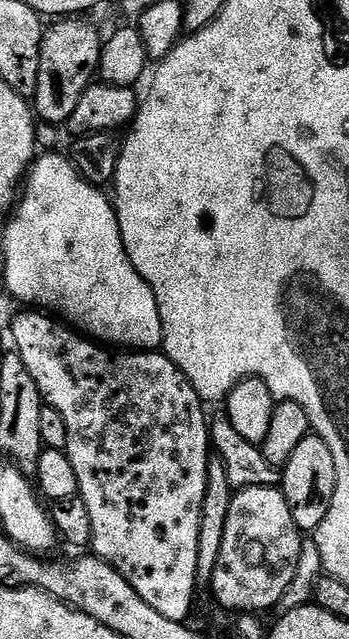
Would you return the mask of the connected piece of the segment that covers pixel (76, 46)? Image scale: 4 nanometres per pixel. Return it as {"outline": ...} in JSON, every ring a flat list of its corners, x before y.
{"outline":[[61,18,44,29,39,50,39,78,31,97,38,121,54,126,64,125,75,114,79,98,94,83,98,75,103,36,85,18]]}

